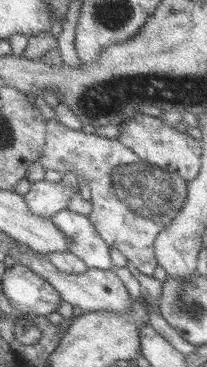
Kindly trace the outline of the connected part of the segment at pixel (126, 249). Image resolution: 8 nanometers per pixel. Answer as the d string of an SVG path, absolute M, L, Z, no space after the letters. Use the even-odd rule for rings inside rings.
M55 117L46 120L44 143L36 161L46 170L55 170L64 174L67 170L82 176L90 189L91 212L87 218L99 238L108 248L119 250L119 253L141 274L151 277L157 266L153 254L153 244L157 234L181 210L186 195L186 184L177 174L164 168L141 161L127 147L117 139L99 137L96 134L87 134L81 130L72 130L59 123Z

